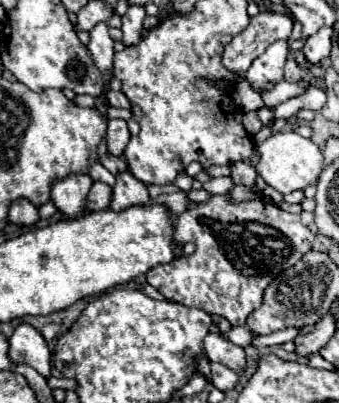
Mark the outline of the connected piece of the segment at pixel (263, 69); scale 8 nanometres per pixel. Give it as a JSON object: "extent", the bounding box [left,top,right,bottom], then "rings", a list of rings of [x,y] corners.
{"extent":[244,41,288,93],"rings":[[[274,41],[258,59],[254,59],[254,63],[248,67],[244,79],[258,93],[270,91],[276,83],[280,83],[284,79],[286,55],[288,55],[288,43]]]}

